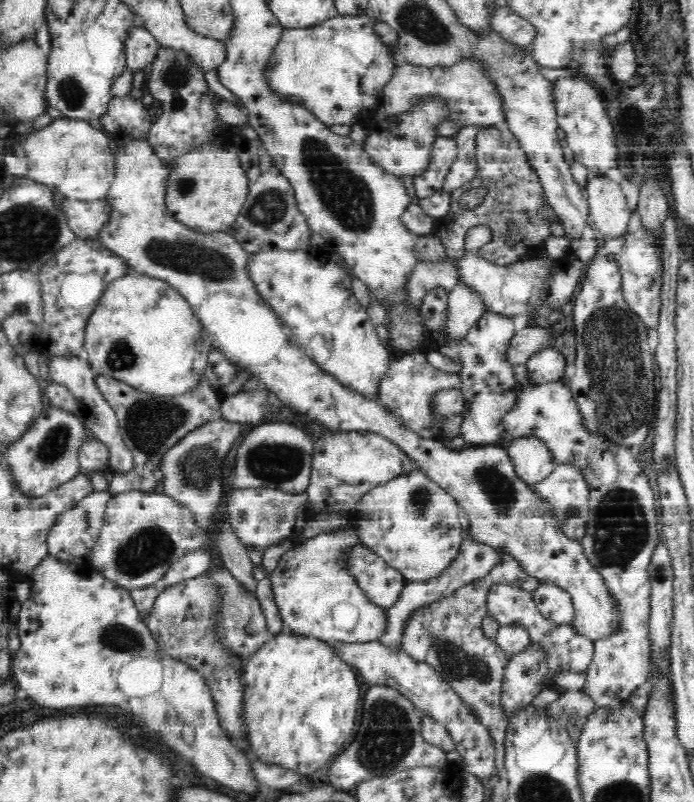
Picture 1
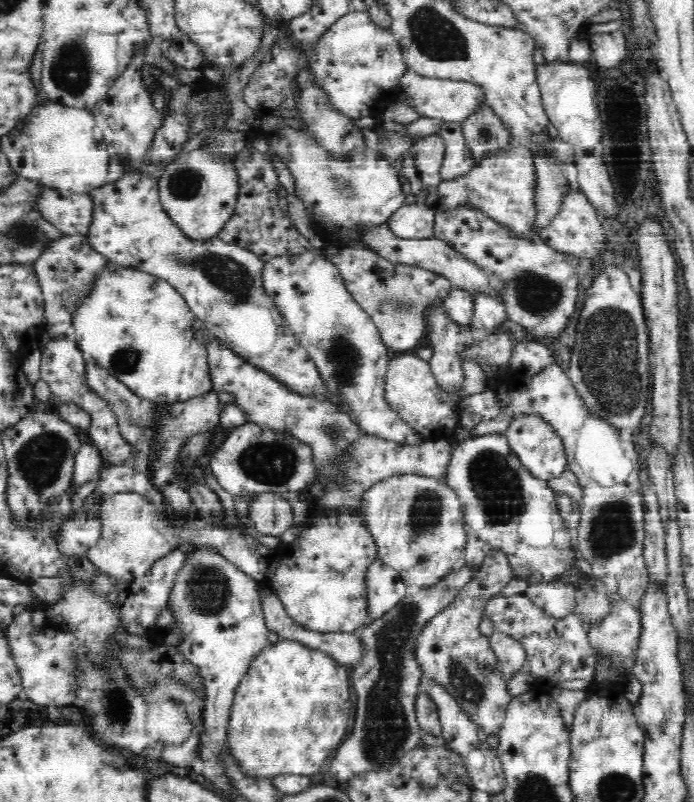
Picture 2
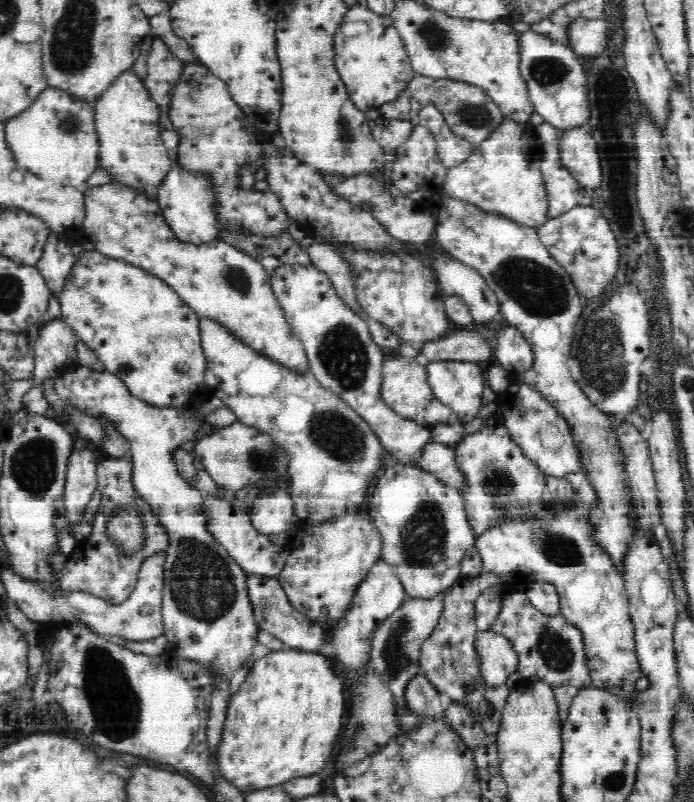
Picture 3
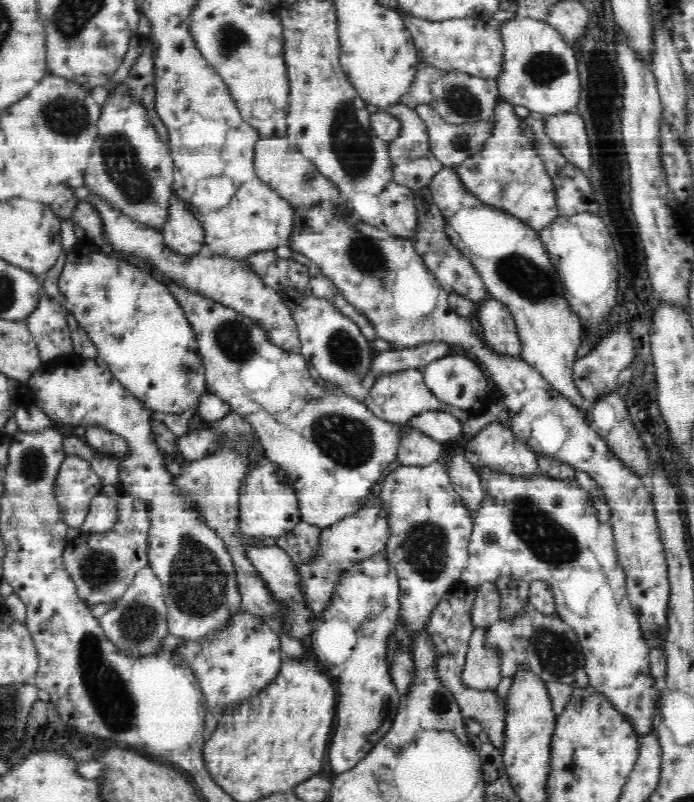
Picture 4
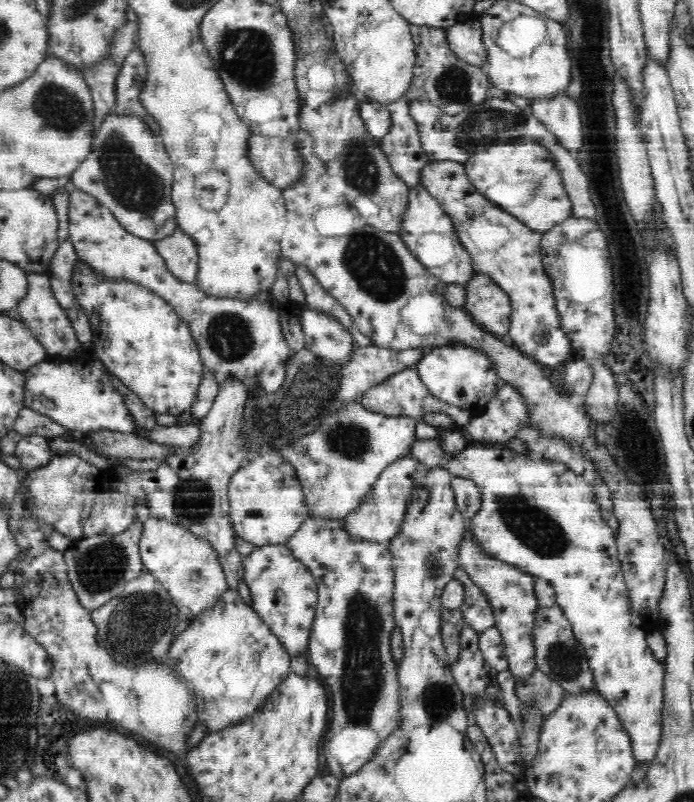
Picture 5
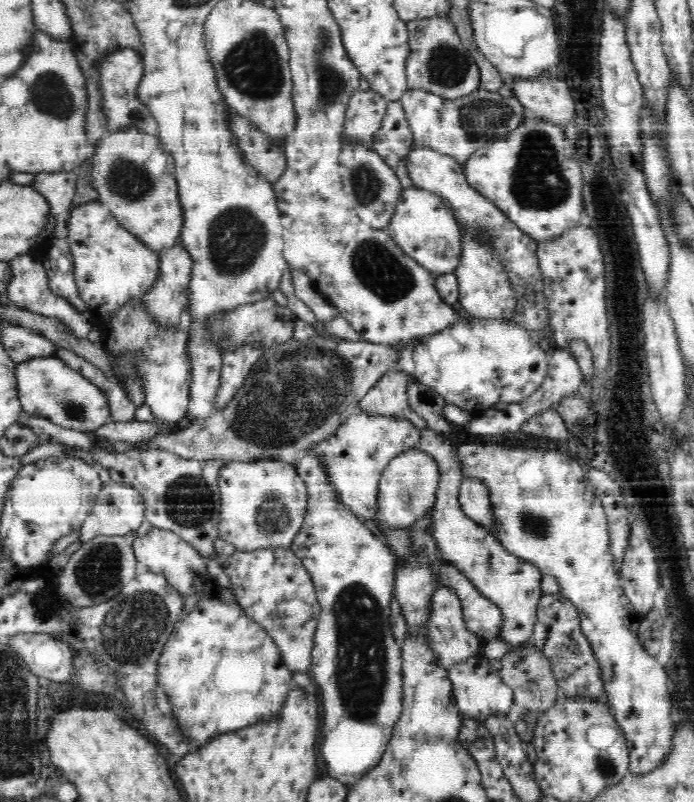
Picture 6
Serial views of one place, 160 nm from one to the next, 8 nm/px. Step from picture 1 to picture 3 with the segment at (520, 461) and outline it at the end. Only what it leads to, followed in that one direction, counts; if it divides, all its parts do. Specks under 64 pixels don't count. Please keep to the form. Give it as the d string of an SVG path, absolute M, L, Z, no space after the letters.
M516 386L511 392L515 397L500 410L504 416L504 426L526 459L532 461L546 478L562 478L566 474L580 472L579 455L572 443L572 433L566 421L552 409L550 403L538 396L530 387Z

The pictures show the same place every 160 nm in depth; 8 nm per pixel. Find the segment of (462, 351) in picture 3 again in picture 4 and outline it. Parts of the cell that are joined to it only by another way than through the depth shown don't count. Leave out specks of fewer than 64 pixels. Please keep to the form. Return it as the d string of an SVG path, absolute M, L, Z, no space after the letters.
M442 341L396 348L390 352L379 352L373 358L373 369L369 372L368 380L373 382L380 374L386 374L386 372L423 368L431 362L458 353L460 350L455 344Z

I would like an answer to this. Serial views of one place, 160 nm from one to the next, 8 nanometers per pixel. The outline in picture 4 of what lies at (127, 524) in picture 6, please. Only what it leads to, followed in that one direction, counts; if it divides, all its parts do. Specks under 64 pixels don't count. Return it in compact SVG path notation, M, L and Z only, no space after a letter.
M98 494L91 501L91 506L85 521L80 527L83 536L112 530L116 522L116 501L112 498Z

